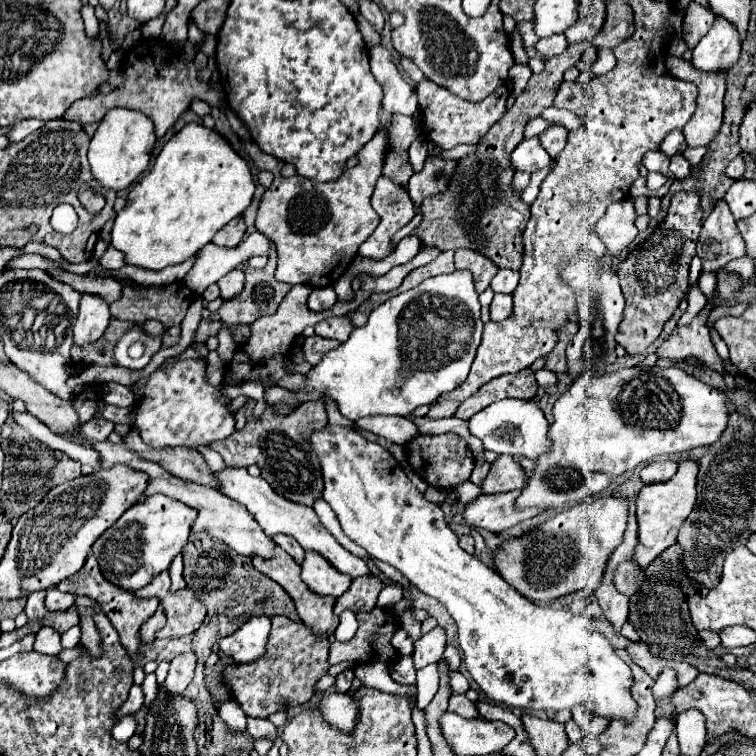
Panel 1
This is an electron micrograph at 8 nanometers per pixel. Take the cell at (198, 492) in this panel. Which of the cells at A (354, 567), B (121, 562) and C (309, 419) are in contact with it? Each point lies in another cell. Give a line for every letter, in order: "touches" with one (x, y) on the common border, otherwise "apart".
A: touches (247, 510)
B: touches (180, 501)
C: apart

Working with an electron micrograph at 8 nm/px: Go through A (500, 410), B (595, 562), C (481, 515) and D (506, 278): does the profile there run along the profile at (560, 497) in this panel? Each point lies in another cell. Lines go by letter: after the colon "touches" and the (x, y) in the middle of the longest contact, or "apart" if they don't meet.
A: touches (548, 442)
B: touches (579, 502)
C: touches (524, 508)
D: apart

